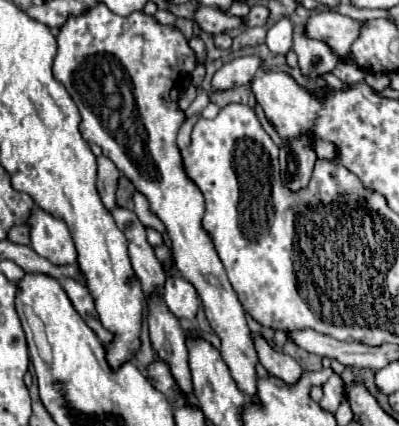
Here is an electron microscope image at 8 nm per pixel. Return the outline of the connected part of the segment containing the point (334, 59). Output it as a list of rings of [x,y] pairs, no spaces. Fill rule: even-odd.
[[[305,23],[293,25],[293,51],[299,57],[301,75],[315,81],[331,73],[341,61],[341,57],[327,43],[305,35]]]

